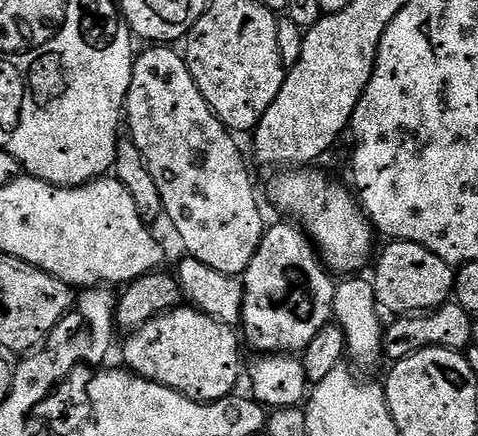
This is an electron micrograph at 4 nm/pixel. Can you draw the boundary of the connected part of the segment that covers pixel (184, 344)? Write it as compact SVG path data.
M178 308L175 310L169 311L168 314L161 314L158 318L152 318L151 320L147 320L147 324L143 324L139 327L139 329L132 331L128 335L129 338L125 342L125 362L124 365L128 367L132 373L139 375L140 378L146 378L147 380L151 380L152 382L158 382L159 384L163 384L167 388L171 388L175 392L179 392L183 396L187 396L191 400L195 400L196 402L214 402L215 400L223 400L224 398L230 397L234 393L233 390L237 386L237 381L242 381L243 378L243 362L241 366L241 346L242 343L239 341L239 334L236 329L232 326L225 326L219 320L215 320L211 316L207 316L203 312L199 312L198 310L192 308Z

